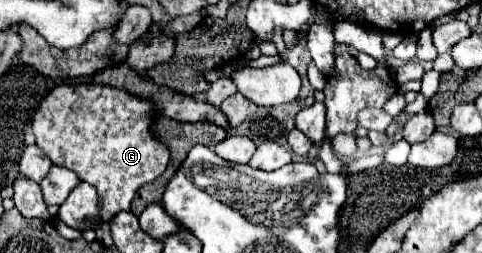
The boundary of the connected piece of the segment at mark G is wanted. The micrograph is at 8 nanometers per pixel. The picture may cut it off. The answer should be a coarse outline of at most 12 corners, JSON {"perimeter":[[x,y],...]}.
{"perimeter":[[58,85],[36,145],[98,189],[102,221],[164,173],[152,103]]}

